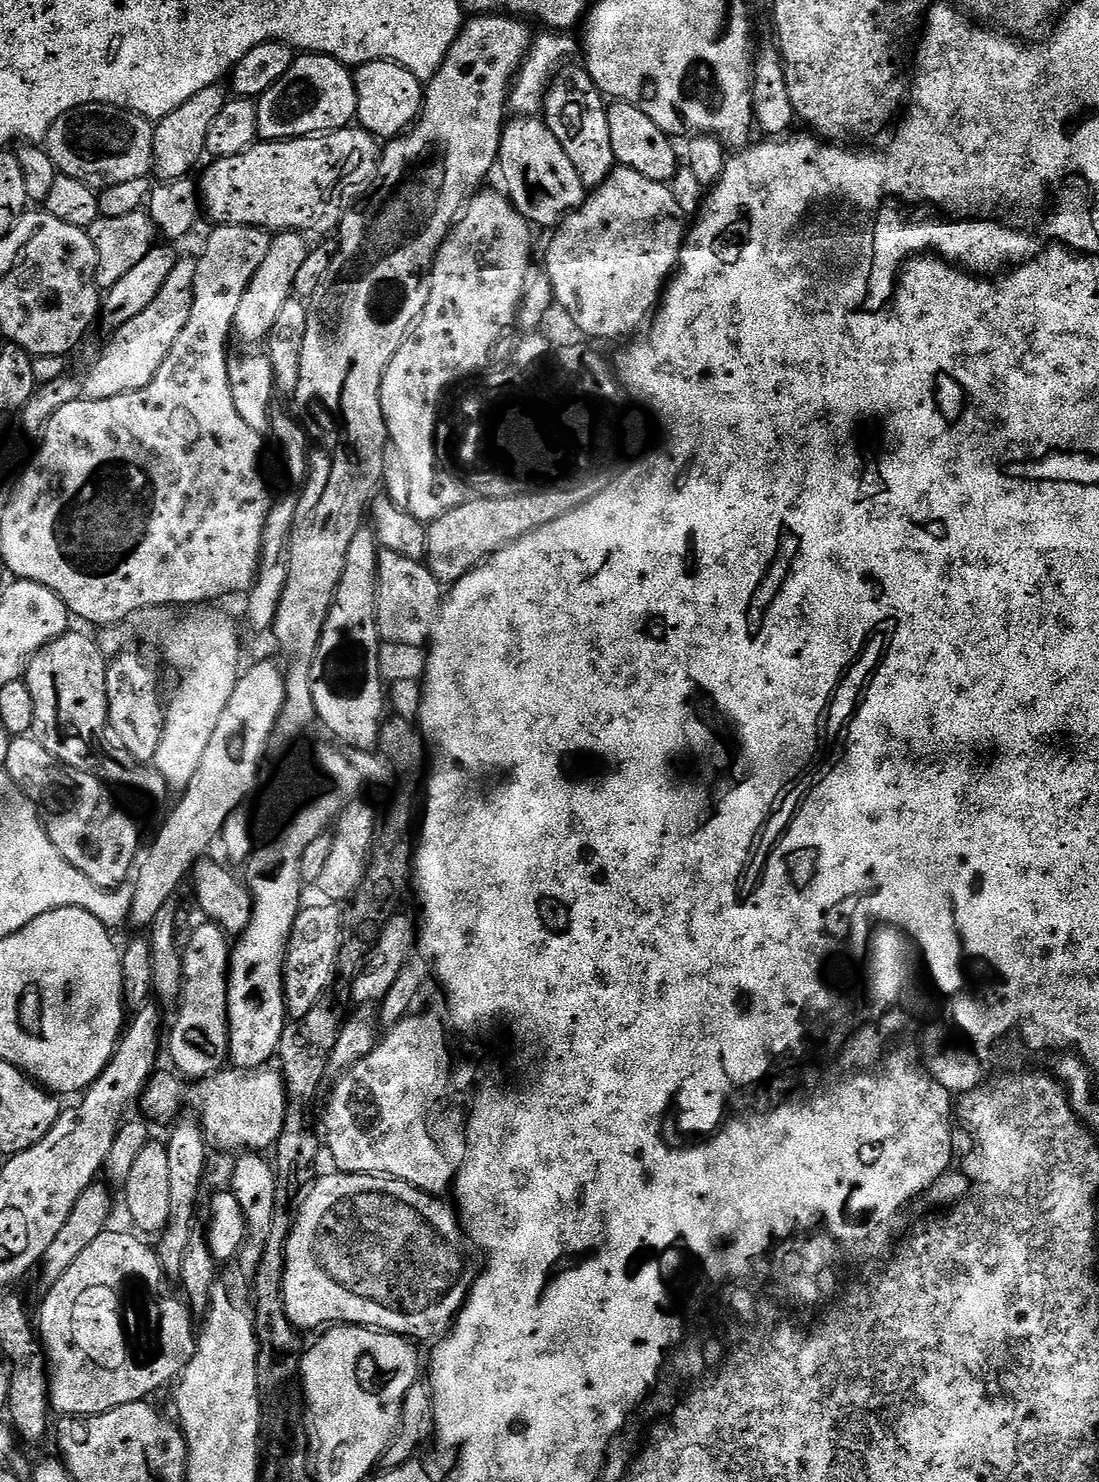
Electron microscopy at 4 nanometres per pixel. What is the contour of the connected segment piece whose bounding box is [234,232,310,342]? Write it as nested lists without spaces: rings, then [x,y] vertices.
[[[281,232],[275,237],[266,254],[262,258],[262,266],[258,266],[258,274],[246,286],[246,294],[242,294],[242,302],[238,306],[238,314],[234,314],[234,332],[244,340],[267,340],[271,327],[278,319],[278,314],[293,299],[292,283],[298,278],[298,266],[308,257],[309,245],[304,245],[305,237],[298,232]]]

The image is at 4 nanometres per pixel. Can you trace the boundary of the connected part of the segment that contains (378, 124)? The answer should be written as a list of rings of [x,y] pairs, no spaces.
[[[377,62],[355,69],[356,120],[373,138],[387,142],[404,135],[416,123],[422,103],[422,84],[398,64]]]

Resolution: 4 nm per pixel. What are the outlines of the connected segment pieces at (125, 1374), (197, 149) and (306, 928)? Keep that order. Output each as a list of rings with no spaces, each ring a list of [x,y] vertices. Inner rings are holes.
[[[106,1230],[94,1238],[94,1242],[78,1254],[74,1266],[47,1289],[44,1305],[40,1308],[40,1320],[38,1316],[38,1335],[48,1354],[50,1404],[68,1418],[97,1416],[130,1402],[147,1401],[151,1392],[168,1383],[171,1385],[196,1353],[198,1328],[192,1325],[194,1313],[179,1295],[164,1292],[170,1287],[170,1281],[164,1275],[157,1249],[147,1248],[139,1235],[112,1231]],[[128,1280],[133,1280],[142,1291],[152,1292],[136,1304],[136,1316],[140,1319],[137,1329],[124,1328],[124,1296],[120,1292],[127,1290]]]
[[[213,86],[194,94],[190,102],[178,106],[166,118],[162,118],[152,129],[152,162],[151,171],[156,172],[157,181],[171,182],[185,179],[188,172],[196,163],[200,156],[205,155],[206,134],[210,134],[210,126],[214,123],[214,118],[224,109],[226,103],[226,92],[224,96],[223,87]]]
[[[316,902],[301,907],[294,922],[292,936],[288,940],[288,958],[284,966],[284,1002],[286,1012],[299,1022],[314,1009],[319,1000],[325,999],[332,979],[337,979],[338,954],[342,939],[342,912],[335,903]]]

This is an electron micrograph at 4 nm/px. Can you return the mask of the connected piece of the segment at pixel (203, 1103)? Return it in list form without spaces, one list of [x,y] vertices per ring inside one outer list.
[[[265,1066],[259,1070],[231,1070],[232,1072],[221,1070],[215,1076],[207,1076],[205,1080],[195,1081],[189,1092],[187,1088],[189,1085],[175,1071],[157,1071],[142,1093],[142,1105],[144,1104],[145,1112],[143,1115],[149,1121],[155,1122],[157,1120],[160,1124],[169,1123],[168,1125],[171,1125],[181,1115],[181,1113],[179,1114],[180,1107],[189,1100],[200,1111],[198,1123],[204,1129],[205,1140],[214,1142],[214,1144],[216,1140],[217,1146],[224,1152],[244,1154],[251,1150],[256,1154],[263,1153],[265,1151],[263,1148],[271,1149],[280,1141],[288,1104],[288,1093],[285,1091],[283,1076],[279,1071],[271,1072],[270,1069],[271,1067]]]

